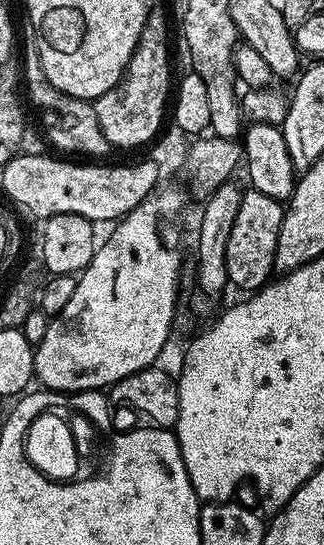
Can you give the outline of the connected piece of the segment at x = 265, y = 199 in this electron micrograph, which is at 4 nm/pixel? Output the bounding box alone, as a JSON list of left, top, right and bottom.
[226,189,284,293]

